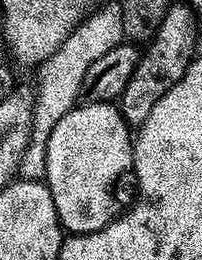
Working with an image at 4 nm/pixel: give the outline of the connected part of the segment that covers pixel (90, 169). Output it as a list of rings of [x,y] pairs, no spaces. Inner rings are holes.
[[[81,102],[71,107],[54,125],[46,145],[46,165],[44,166],[44,179],[50,189],[50,197],[54,197],[56,212],[60,218],[60,226],[68,235],[89,235],[102,230],[106,224],[117,218],[116,211],[116,182],[124,174],[133,170],[132,145],[133,132],[128,122],[122,117],[119,106],[115,102],[90,103]]]

